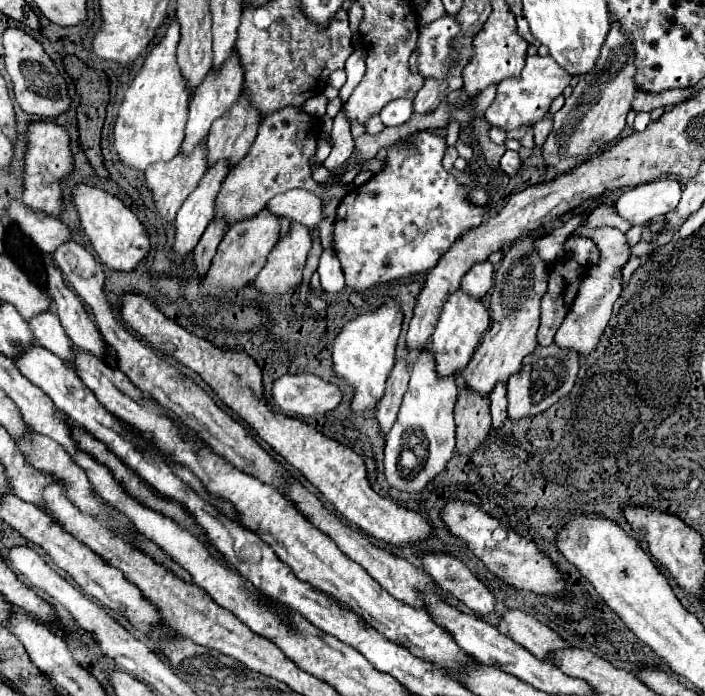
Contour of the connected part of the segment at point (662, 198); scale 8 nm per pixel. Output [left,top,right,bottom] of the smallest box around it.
[616,178,682,226]

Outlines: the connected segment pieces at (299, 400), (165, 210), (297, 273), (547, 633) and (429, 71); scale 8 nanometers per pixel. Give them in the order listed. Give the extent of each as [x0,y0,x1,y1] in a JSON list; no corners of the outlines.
[[274,374,342,418],[146,140,208,220],[254,222,312,294],[500,608,570,660],[418,14,460,78]]

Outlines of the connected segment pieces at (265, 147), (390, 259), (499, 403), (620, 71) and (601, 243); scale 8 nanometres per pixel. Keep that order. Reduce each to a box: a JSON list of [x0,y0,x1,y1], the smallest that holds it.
[[216,106,328,224],[334,132,486,292],[490,382,508,428],[542,22,636,176],[554,226,630,356]]

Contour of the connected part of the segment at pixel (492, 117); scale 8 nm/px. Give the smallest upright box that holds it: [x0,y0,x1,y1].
[486,56,572,132]

